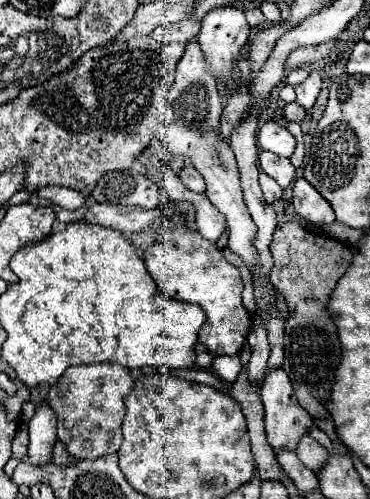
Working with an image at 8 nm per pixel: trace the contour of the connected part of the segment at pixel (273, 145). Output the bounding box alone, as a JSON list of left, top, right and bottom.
[258,121,296,157]

